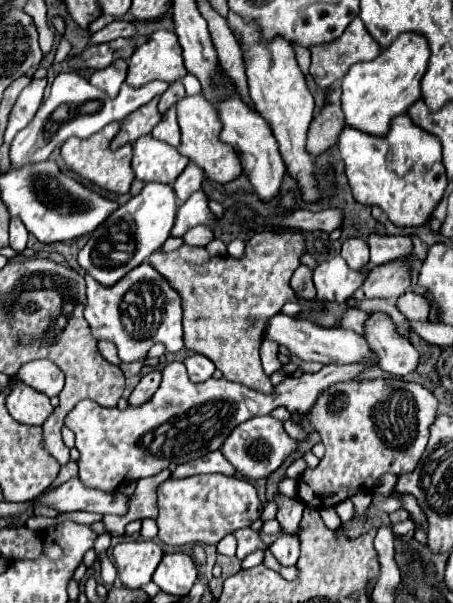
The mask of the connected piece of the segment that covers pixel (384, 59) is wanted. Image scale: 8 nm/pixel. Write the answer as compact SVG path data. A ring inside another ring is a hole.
M402 33L376 59L356 63L342 79L342 111L344 123L362 133L384 137L394 117L406 113L414 101L420 99L420 79L426 73L430 49L426 39L418 33Z

